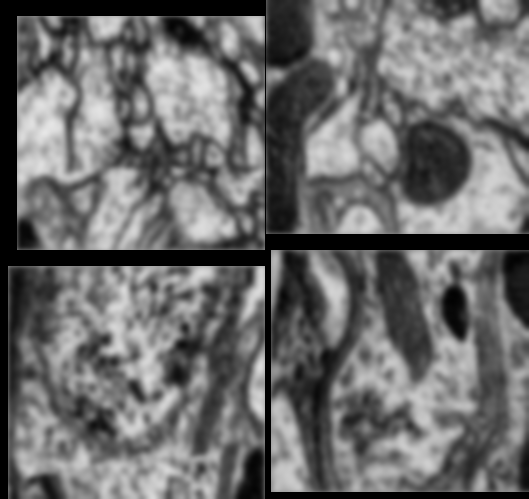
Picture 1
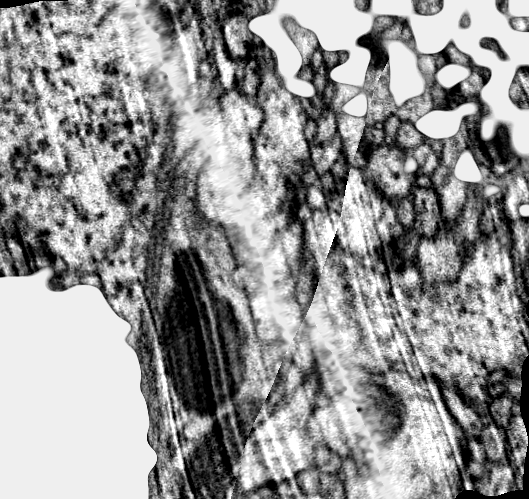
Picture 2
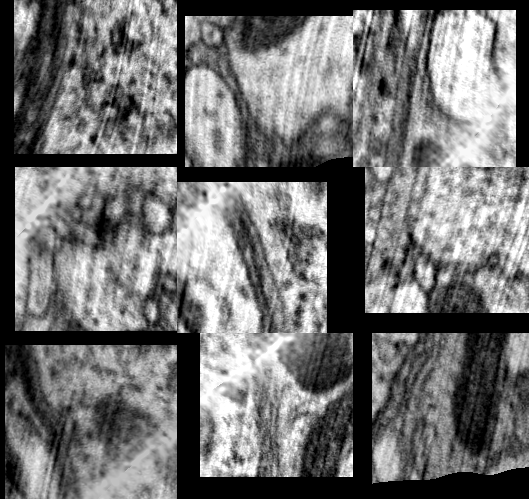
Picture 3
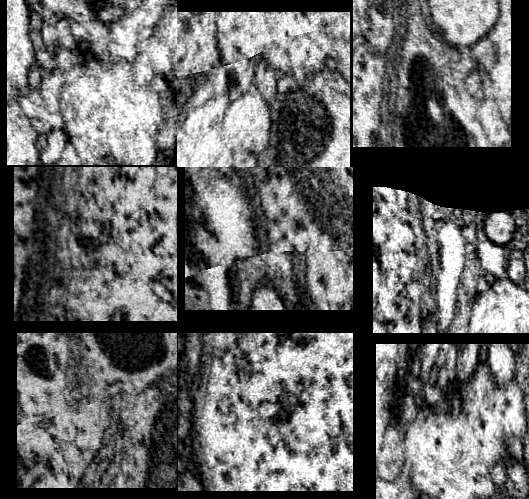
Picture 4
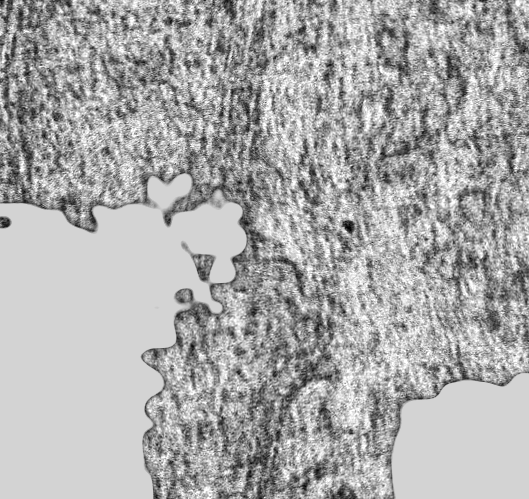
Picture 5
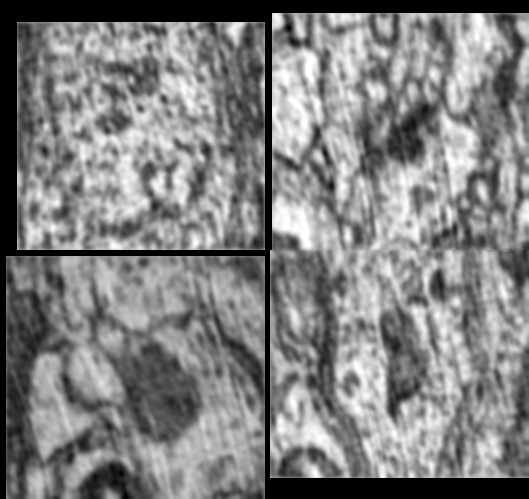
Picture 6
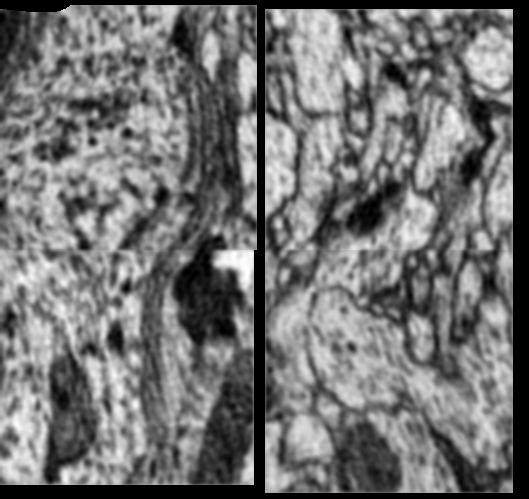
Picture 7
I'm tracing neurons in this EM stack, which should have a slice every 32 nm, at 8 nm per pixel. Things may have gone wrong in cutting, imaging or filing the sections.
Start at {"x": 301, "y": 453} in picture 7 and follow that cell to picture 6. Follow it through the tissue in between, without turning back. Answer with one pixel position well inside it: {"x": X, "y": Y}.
{"x": 93, "y": 375}

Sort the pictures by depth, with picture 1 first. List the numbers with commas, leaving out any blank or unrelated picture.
1, 2, 3, 4, 5, 6, 7

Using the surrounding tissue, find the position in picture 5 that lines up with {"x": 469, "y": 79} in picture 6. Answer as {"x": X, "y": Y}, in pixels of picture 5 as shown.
{"x": 475, "y": 113}

